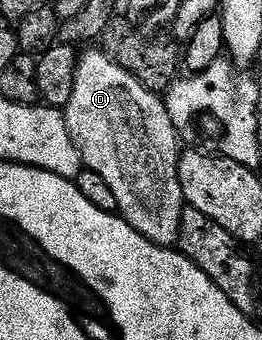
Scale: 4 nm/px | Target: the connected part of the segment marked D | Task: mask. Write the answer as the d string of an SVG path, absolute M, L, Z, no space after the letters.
M87 49L79 56L73 81L73 97L69 97L65 114L69 137L73 137L73 145L84 168L97 173L97 177L101 177L109 184L109 189L113 189L121 218L149 241L160 245L178 244L185 206L183 186L179 180L181 140L167 112L166 102L156 92L141 85L133 73L113 62L103 50Z

